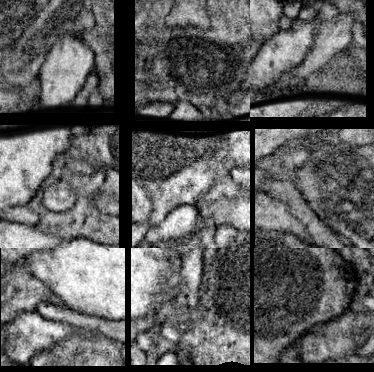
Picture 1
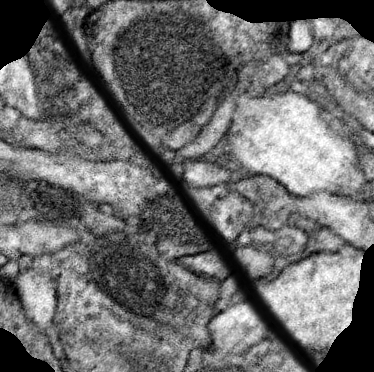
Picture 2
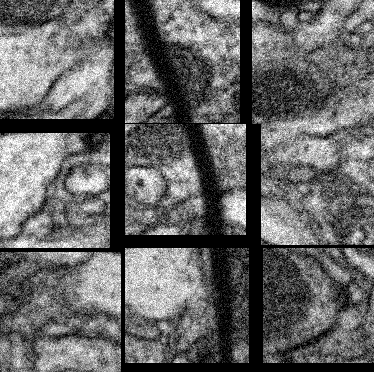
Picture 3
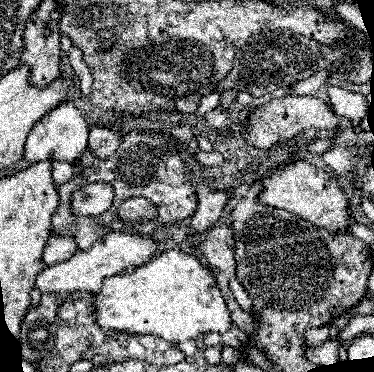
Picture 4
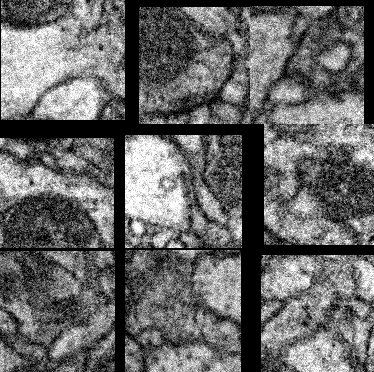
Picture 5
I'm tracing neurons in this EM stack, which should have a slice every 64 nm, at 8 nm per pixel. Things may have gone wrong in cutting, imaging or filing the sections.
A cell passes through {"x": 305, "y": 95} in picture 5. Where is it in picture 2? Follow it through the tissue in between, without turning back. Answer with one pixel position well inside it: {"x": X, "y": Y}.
{"x": 328, "y": 242}

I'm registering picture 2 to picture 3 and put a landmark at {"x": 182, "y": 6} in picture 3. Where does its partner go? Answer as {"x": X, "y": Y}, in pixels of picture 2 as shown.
{"x": 73, "y": 322}

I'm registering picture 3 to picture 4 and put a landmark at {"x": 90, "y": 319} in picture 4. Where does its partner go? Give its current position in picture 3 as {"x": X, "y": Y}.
{"x": 70, "y": 287}

